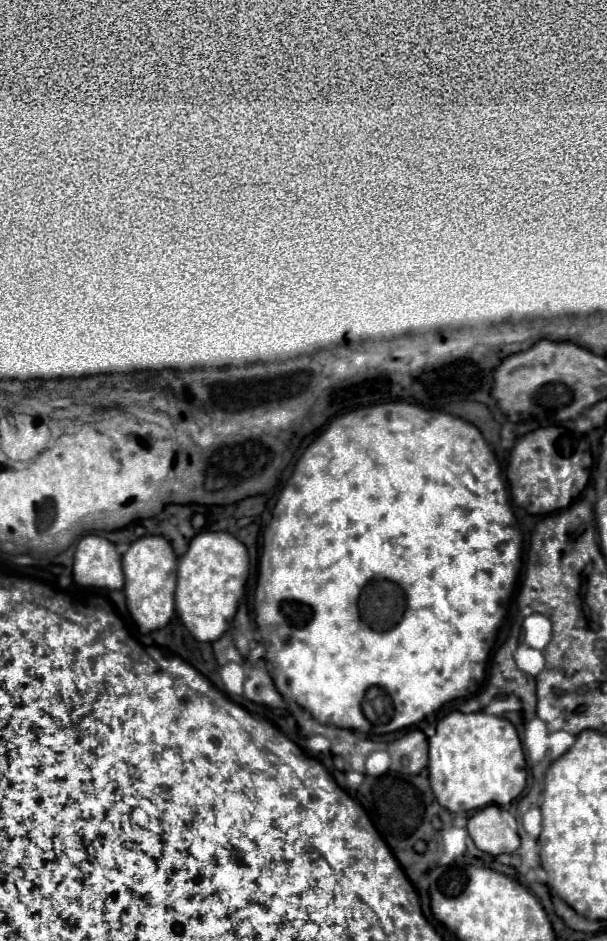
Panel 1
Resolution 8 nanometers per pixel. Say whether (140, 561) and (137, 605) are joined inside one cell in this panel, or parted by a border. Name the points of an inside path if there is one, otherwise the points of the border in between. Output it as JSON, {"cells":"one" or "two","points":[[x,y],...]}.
{"cells":"one","points":[[142,567]]}

